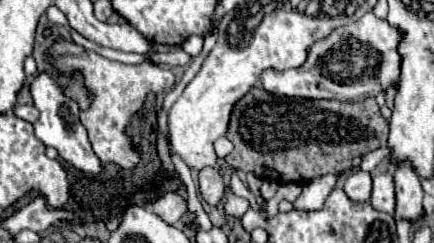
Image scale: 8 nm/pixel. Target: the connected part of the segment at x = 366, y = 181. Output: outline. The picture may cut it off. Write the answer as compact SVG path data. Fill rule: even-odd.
M353 171L347 181L345 181L345 193L351 201L369 201L371 197L371 187L373 187L373 181L371 181L371 173L367 171Z

